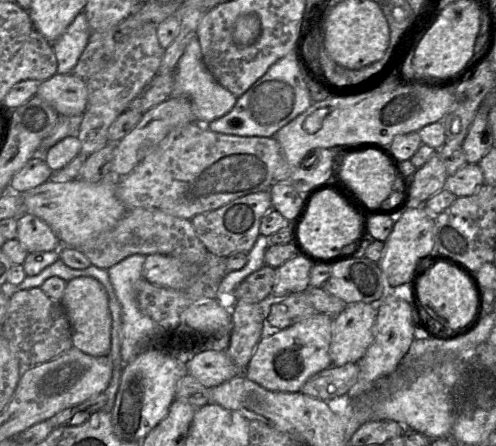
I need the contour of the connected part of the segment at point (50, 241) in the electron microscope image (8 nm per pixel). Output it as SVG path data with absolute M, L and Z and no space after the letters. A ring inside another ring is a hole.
M22 213L18 218L17 240L28 253L37 251L58 251L62 244L51 227L42 219L30 213Z

